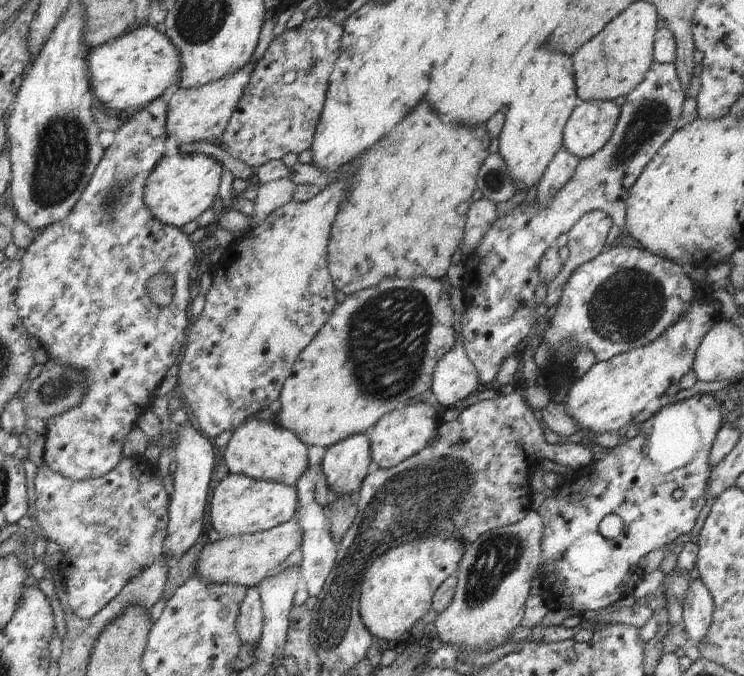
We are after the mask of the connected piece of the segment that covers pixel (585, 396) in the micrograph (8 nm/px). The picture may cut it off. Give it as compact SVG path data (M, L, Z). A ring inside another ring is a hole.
M694 298L688 312L682 314L676 324L672 324L654 342L611 360L596 362L582 378L574 379L564 400L568 416L576 420L576 426L584 431L623 433L651 400L660 398L672 384L678 384L692 370L702 340L723 318L713 301L700 303Z

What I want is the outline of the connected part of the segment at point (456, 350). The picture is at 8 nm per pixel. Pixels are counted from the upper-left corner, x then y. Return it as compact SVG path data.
M458 336L456 345L438 360L432 376L433 399L452 409L460 400L467 398L478 388L478 376L472 362L464 351L462 339Z

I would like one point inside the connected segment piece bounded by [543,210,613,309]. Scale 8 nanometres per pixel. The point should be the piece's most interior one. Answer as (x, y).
(586, 240)

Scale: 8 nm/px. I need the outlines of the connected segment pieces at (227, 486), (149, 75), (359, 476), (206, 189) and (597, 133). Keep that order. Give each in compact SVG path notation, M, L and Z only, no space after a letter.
M230 473L220 480L210 500L210 524L215 537L255 534L285 524L294 518L299 499L294 486L270 480L253 480L242 474Z
M140 27L126 32L120 38L90 49L88 54L89 84L100 104L124 111L127 108L150 107L169 87L178 86L180 80L180 54L166 34L153 27Z
M365 433L344 438L326 448L322 472L326 475L330 496L358 493L371 462L370 440Z
M177 153L171 158L164 156L148 176L144 186L144 202L154 218L163 224L181 228L200 218L214 204L223 171L220 162L204 154Z
M582 101L564 128L563 148L578 159L599 152L616 130L620 109L614 101Z

